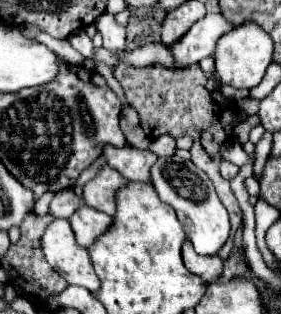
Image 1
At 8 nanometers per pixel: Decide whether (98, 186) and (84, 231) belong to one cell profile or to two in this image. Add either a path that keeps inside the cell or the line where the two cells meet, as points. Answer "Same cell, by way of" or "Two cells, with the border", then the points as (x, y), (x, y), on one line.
Two cells, with the border (83, 203), (86, 204), (86, 206), (91, 206), (96, 210), (100, 210), (100, 212), (105, 212), (106, 214), (113, 216)

